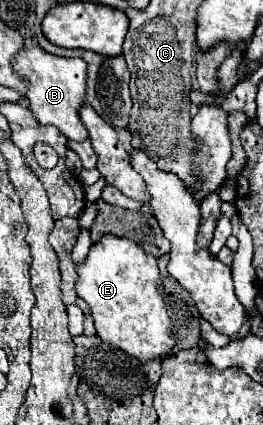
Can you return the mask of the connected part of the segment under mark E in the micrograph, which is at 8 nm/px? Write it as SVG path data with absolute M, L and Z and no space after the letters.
M101 235L101 239L91 245L83 265L77 267L75 291L89 305L97 335L103 341L123 349L125 353L137 357L143 363L151 359L161 359L173 349L173 343L175 343L173 323L169 319L169 313L163 301L163 287L161 287L161 277L157 269L157 257L145 253L141 247L135 245L135 241L121 239L115 235Z

